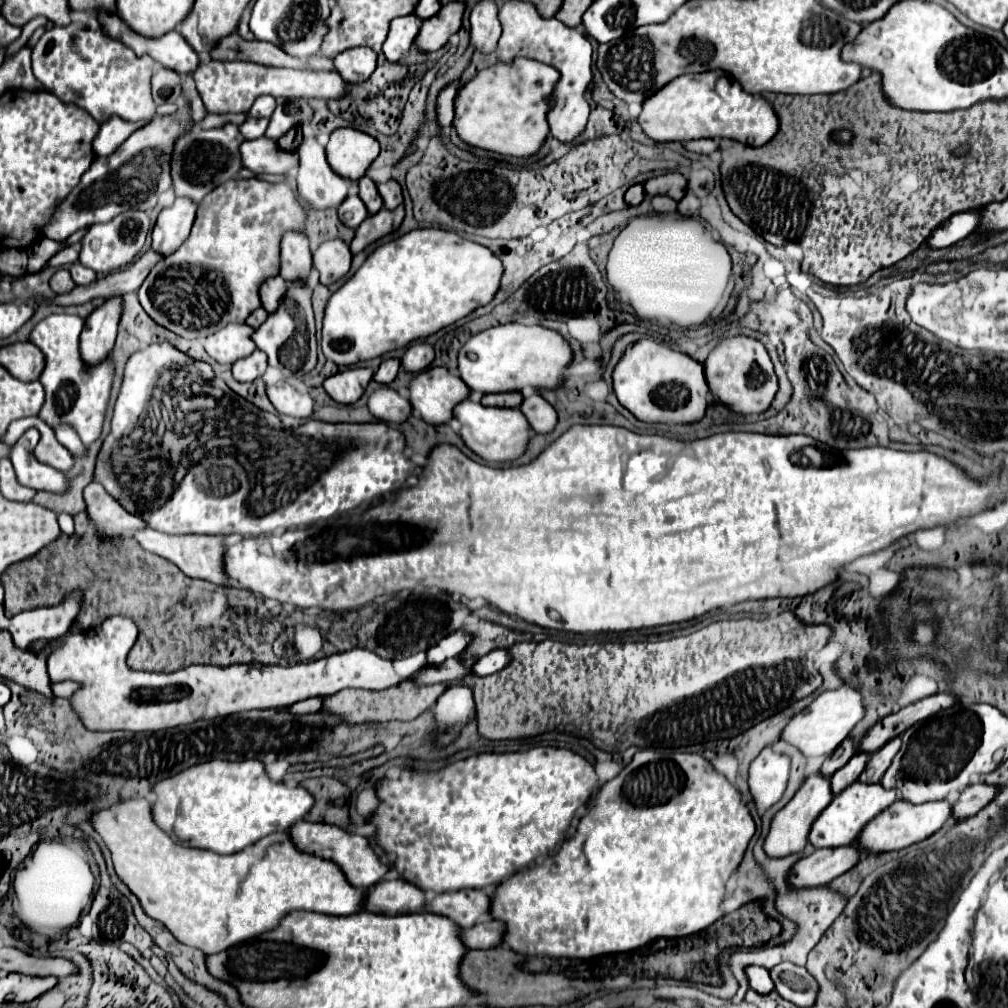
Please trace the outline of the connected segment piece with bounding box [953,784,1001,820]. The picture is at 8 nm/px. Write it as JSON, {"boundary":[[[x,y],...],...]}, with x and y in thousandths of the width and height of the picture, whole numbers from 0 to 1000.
{"boundary":[[[963,778],[963,780],[959,780],[949,792],[949,802],[945,804],[945,813],[955,813],[959,810],[969,808],[981,796],[985,796],[985,792],[989,790],[991,784],[993,784],[991,780],[983,780],[983,778]]]}

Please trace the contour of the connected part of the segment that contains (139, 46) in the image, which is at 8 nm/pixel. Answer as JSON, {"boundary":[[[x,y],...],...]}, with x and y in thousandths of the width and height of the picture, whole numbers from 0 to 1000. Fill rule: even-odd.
{"boundary":[[[98,16],[98,20],[104,24],[104,32],[108,32],[108,36],[124,42],[128,48],[132,48],[132,52],[136,56],[148,54],[154,62],[162,63],[164,67],[174,69],[180,75],[191,73],[197,65],[195,52],[174,30],[170,30],[158,38],[146,38],[146,36],[140,36],[134,30],[130,30],[116,16]]]}

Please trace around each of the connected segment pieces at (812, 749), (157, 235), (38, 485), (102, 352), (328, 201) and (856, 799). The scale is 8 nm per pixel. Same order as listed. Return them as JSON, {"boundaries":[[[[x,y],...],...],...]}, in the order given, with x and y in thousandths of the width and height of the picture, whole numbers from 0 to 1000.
{"boundaries":[[[[836,679],[830,685],[822,685],[813,688],[805,700],[795,704],[785,712],[781,722],[777,724],[777,734],[791,740],[799,750],[824,750],[828,742],[844,728],[844,724],[850,720],[850,716],[856,714],[860,702],[856,696],[856,690],[850,683],[844,683],[842,679]]],[[[176,196],[172,204],[160,208],[152,226],[152,246],[156,250],[168,254],[186,238],[195,204],[197,202],[188,196]]],[[[29,425],[9,446],[9,456],[13,458],[17,476],[23,482],[43,486],[43,488],[53,488],[53,490],[63,490],[68,486],[68,474],[39,458],[33,450],[33,438],[39,438],[39,429]]],[[[110,294],[86,313],[80,329],[80,351],[84,353],[84,361],[96,361],[96,357],[104,357],[104,353],[110,351],[120,312],[122,294]]],[[[305,137],[295,147],[297,153],[297,173],[295,190],[311,208],[336,206],[344,196],[348,181],[334,175],[322,159],[322,147],[313,139]]],[[[850,774],[842,782],[838,782],[834,788],[830,788],[824,794],[822,802],[818,802],[818,806],[814,806],[814,810],[807,815],[803,835],[809,841],[832,841],[832,839],[848,837],[852,827],[854,827],[854,823],[870,808],[874,808],[878,802],[882,802],[888,794],[890,794],[890,784],[888,782],[880,784],[874,778],[858,778],[858,776]]]]}

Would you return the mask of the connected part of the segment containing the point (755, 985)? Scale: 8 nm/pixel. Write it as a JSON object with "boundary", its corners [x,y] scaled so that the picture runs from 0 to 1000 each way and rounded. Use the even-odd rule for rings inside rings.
{"boundary":[[[743,958],[739,964],[741,964],[741,970],[743,970],[745,980],[751,982],[753,986],[763,986],[763,984],[769,982],[767,972],[763,968],[763,962],[759,962],[755,958]]]}

